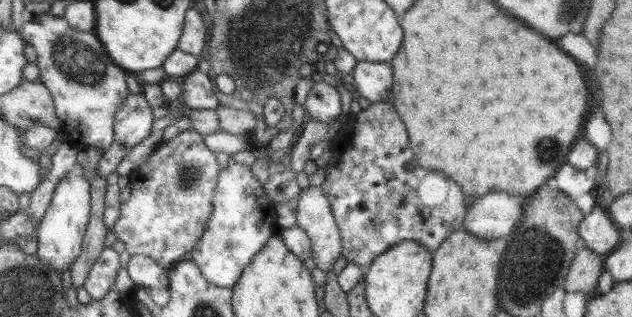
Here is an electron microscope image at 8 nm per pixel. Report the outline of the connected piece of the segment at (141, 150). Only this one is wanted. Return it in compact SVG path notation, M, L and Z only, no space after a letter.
M168 114L159 119L153 120L152 129L147 138L140 144L132 147L130 152L122 158L116 172L119 176L129 175L134 169L140 167L151 155L153 149L163 142L163 133L166 127L172 124L172 115Z

